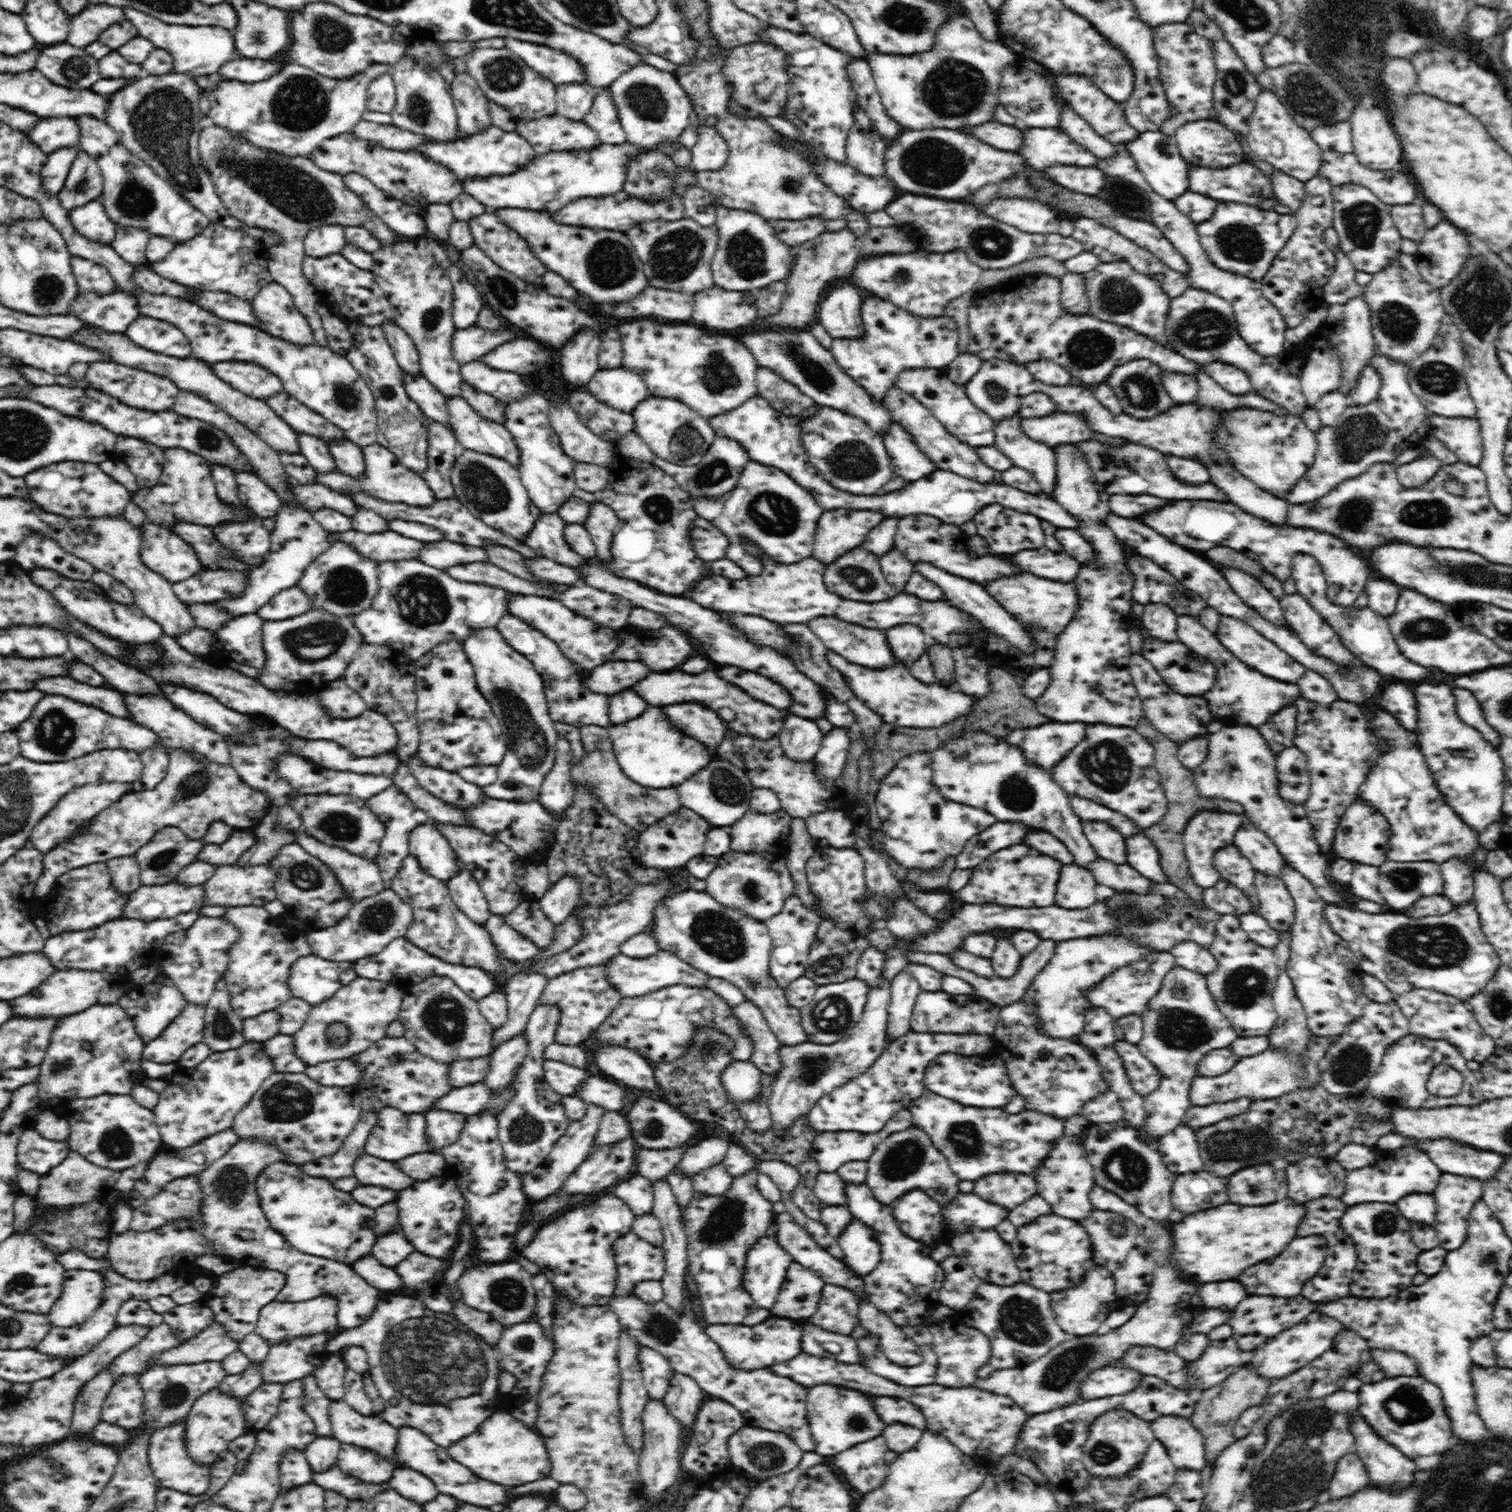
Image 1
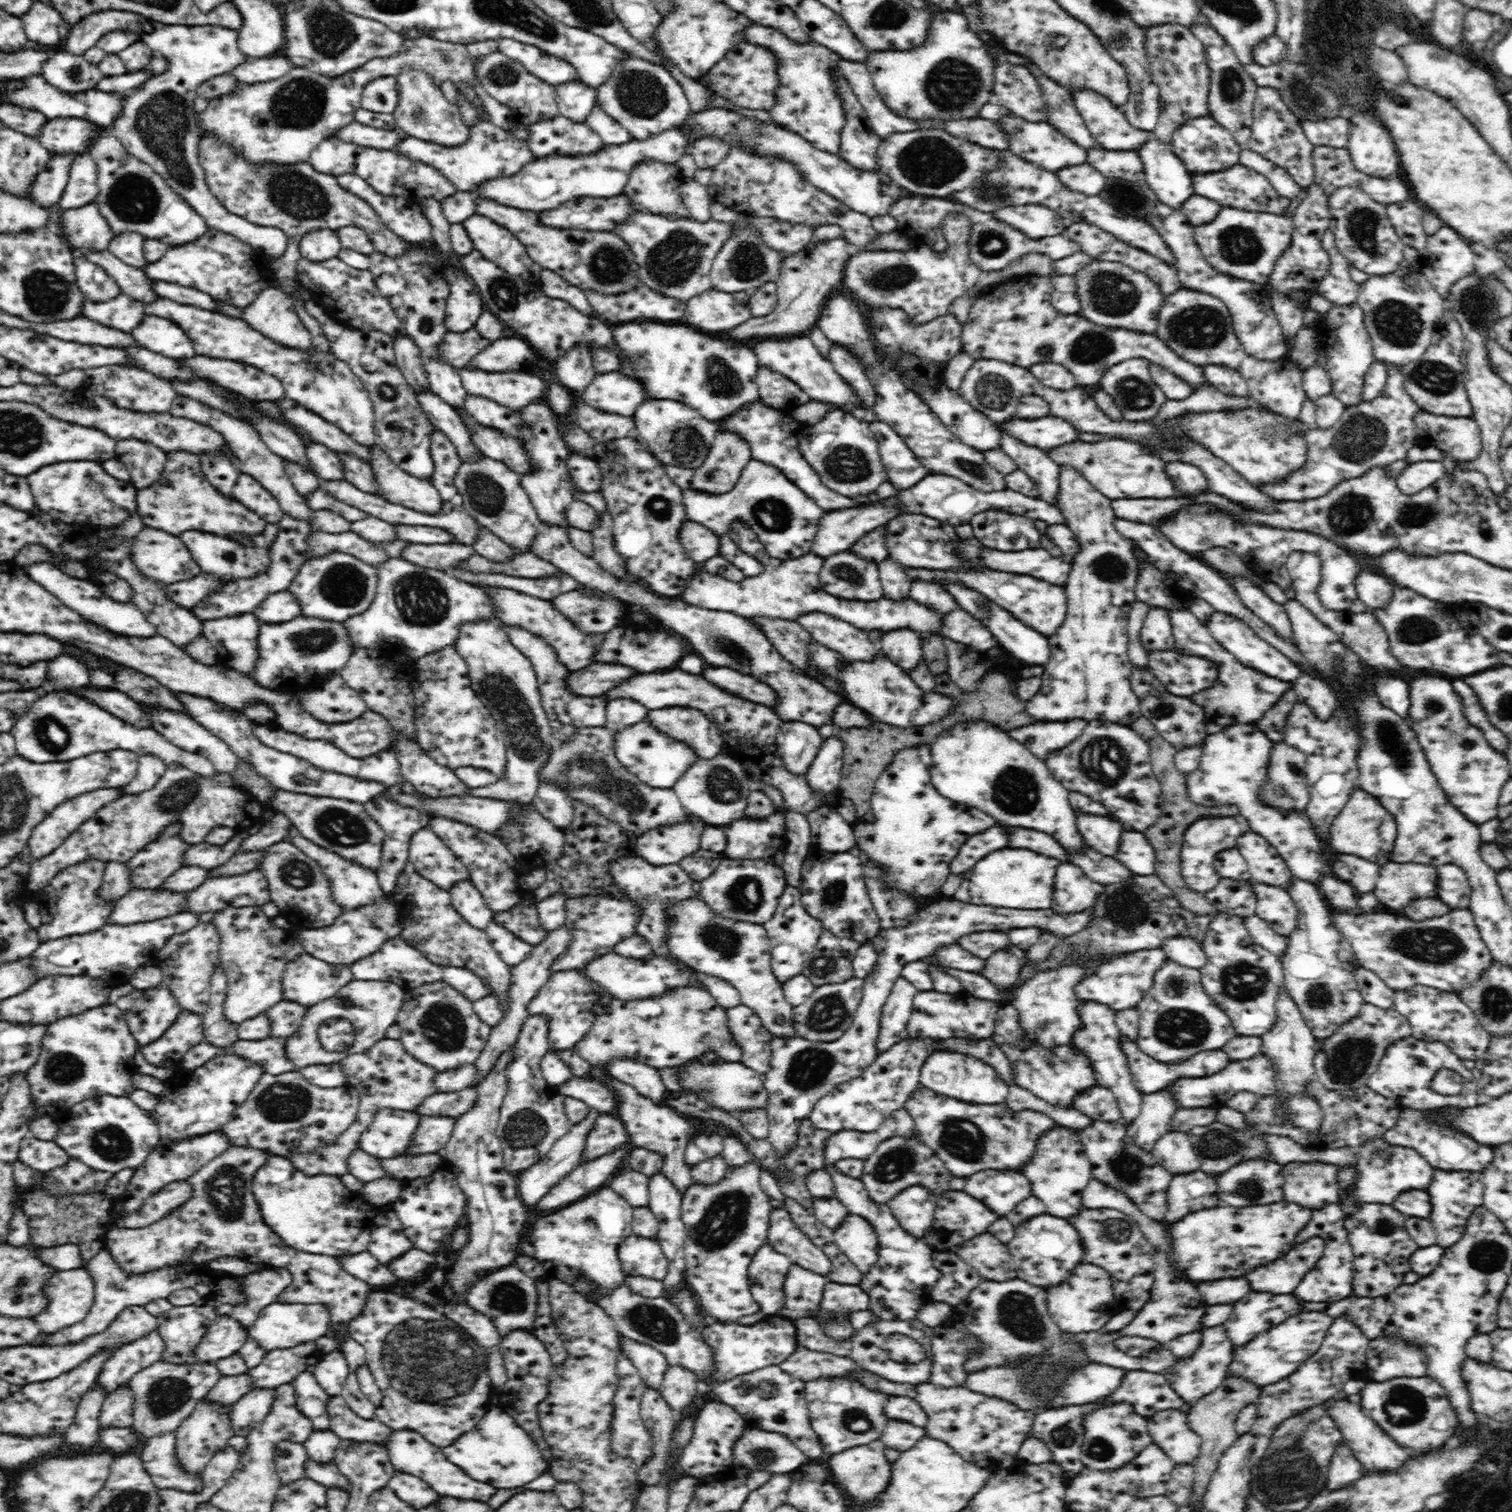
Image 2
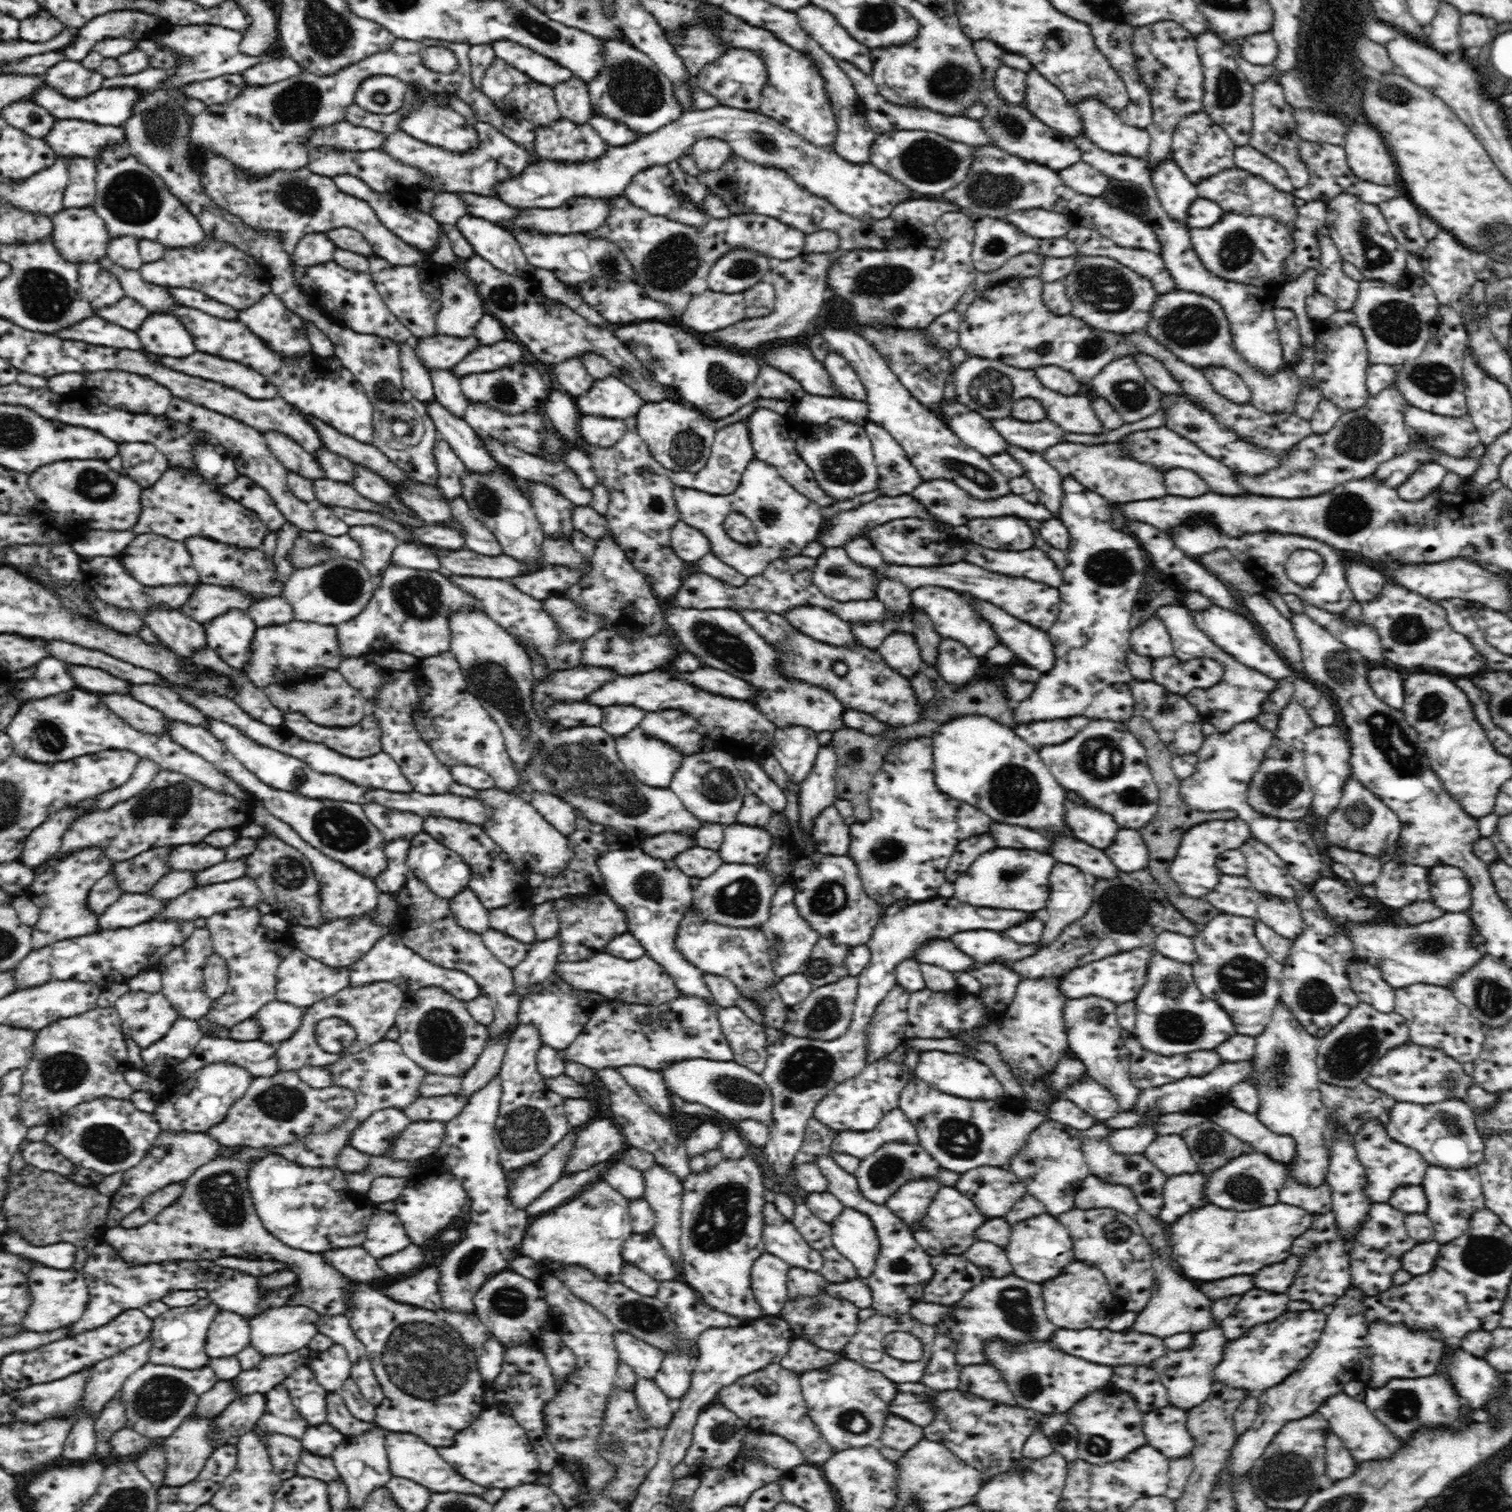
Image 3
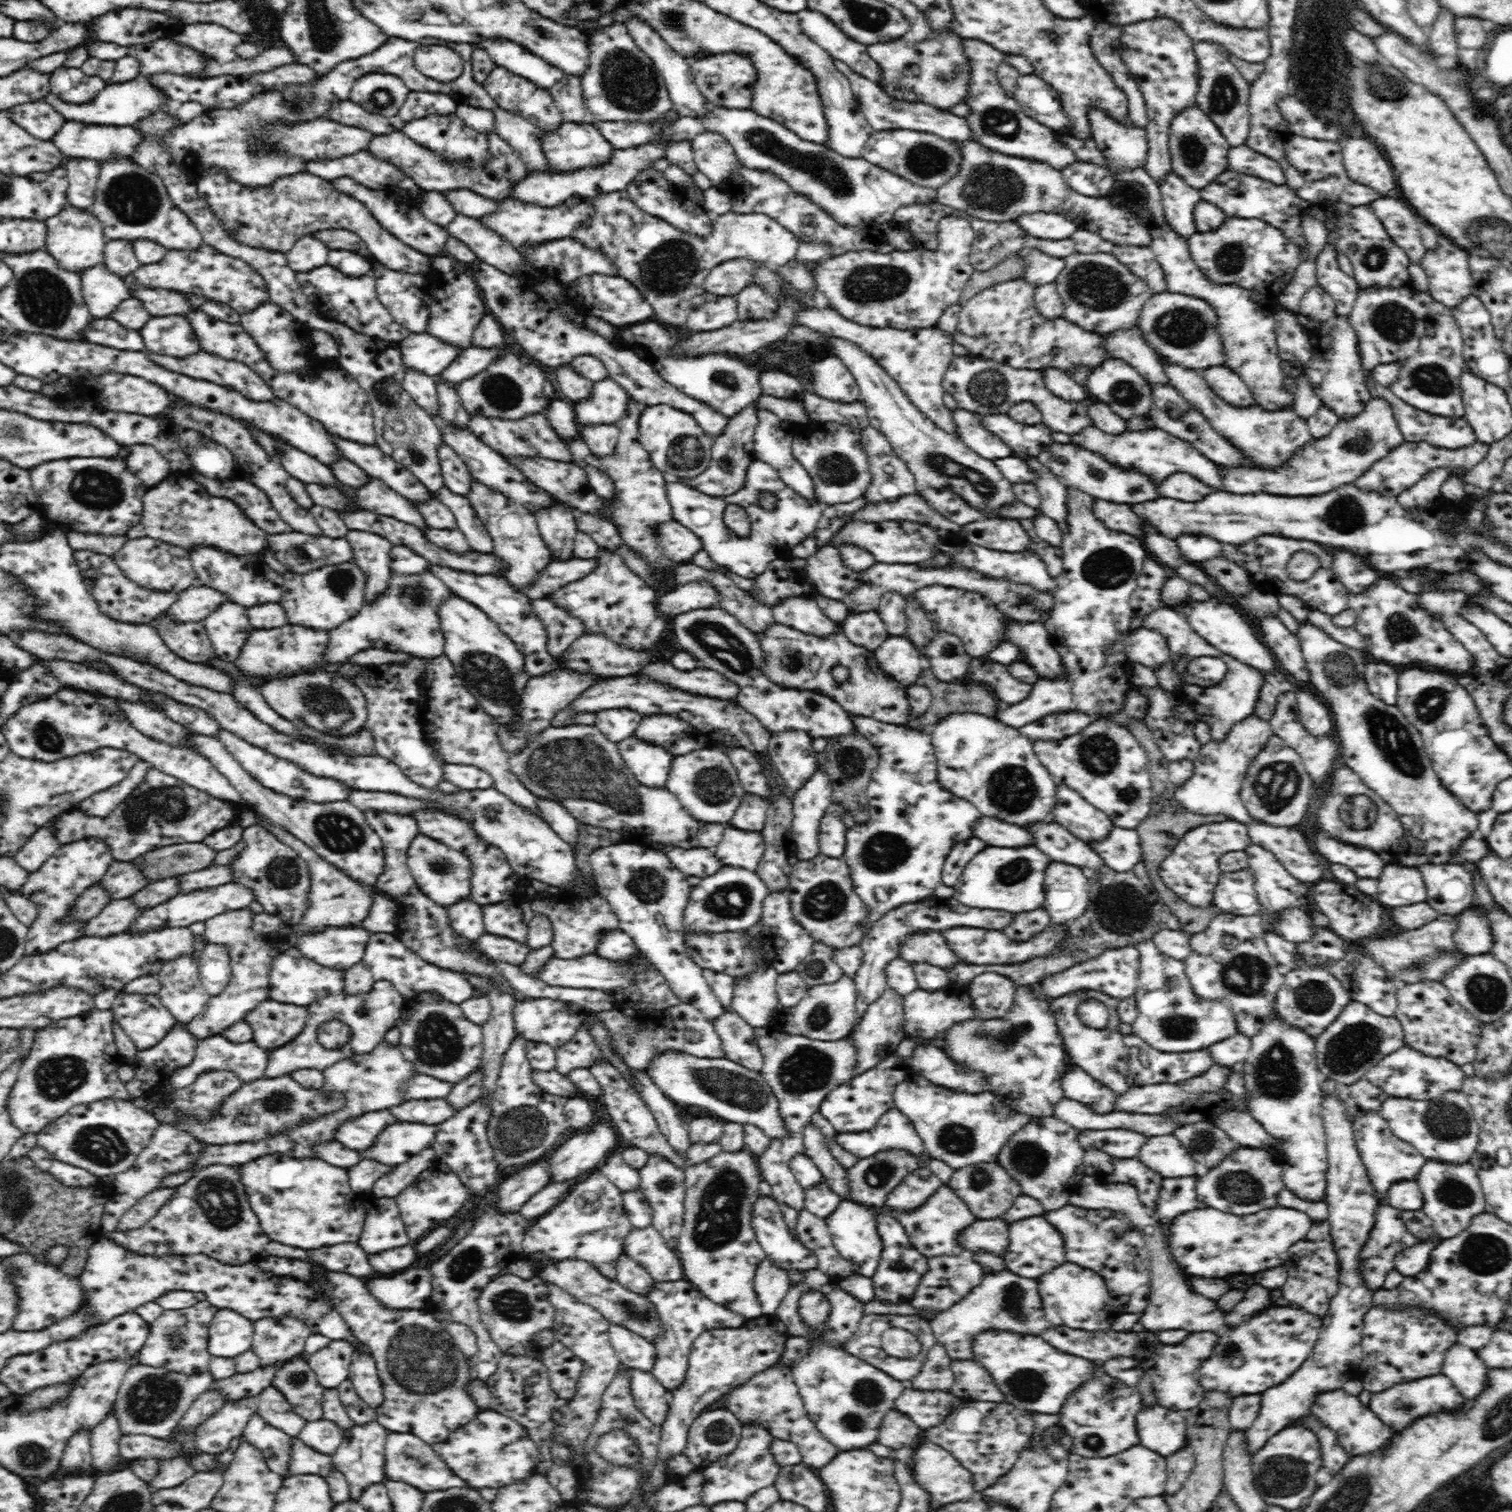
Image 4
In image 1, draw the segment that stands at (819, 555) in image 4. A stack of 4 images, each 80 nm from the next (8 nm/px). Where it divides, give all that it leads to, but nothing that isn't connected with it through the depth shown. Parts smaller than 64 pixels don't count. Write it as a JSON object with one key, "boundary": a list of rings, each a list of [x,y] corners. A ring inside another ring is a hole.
{"boundary":[[[861,545],[841,554],[837,559],[827,564],[823,571],[823,581],[826,588],[846,600],[868,603],[880,602],[896,596],[900,592],[888,584],[884,573],[881,571],[879,558],[880,556],[876,556]]]}

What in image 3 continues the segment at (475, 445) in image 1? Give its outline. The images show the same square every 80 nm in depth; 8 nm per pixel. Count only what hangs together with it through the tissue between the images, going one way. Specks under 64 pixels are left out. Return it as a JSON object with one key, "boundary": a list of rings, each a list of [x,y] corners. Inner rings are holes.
{"boundary":[[[496,439],[481,440],[483,440],[485,448],[490,452],[490,455],[494,457],[494,460],[510,469],[517,477],[526,479],[527,481],[531,480],[532,482],[541,482],[542,484],[551,486],[551,488],[557,490],[562,494],[562,496],[565,496],[570,502],[572,502],[574,506],[591,506],[592,491],[584,487],[582,481],[578,479],[576,471],[570,469],[565,461],[550,462],[546,461],[544,457],[540,457],[540,455],[522,452],[518,450],[517,447],[514,447],[514,445],[500,443],[500,441]]]}

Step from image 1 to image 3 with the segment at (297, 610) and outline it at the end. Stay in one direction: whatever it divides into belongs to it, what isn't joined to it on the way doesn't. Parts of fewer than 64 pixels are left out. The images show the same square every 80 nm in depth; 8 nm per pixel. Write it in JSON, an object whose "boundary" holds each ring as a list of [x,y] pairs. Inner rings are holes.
{"boundary":[[[270,596],[256,600],[247,613],[257,628],[286,624],[293,620],[292,605],[283,596]]]}

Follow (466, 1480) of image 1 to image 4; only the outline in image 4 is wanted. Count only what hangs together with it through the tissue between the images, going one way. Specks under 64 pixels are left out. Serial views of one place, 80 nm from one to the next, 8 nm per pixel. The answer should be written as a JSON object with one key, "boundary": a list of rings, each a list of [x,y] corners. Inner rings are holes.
{"boundary":[[[389,1432],[387,1434],[383,1469],[386,1480],[405,1482],[421,1489],[424,1493],[469,1486],[461,1478],[452,1474],[451,1468],[437,1455],[433,1445],[424,1444],[422,1439],[410,1433]]]}

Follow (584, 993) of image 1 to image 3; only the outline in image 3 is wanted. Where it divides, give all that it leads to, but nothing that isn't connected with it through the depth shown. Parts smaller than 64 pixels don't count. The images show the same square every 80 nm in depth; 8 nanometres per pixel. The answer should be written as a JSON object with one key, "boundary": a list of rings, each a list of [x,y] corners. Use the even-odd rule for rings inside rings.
{"boundary":[[[557,974],[550,975],[543,983],[544,990],[538,994],[522,997],[517,1012],[518,1024],[531,1024],[539,1032],[541,1041],[557,1051],[563,1051],[582,1032],[590,1015],[598,1008],[589,1000],[581,998],[582,990],[572,988]]]}

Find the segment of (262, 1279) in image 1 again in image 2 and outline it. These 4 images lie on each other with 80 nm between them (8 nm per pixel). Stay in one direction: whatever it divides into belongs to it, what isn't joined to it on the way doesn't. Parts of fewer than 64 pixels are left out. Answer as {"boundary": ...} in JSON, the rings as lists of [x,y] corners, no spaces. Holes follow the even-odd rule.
{"boundary":[[[270,1268],[270,1270],[265,1269],[262,1272],[254,1272],[254,1274],[236,1277],[240,1281],[240,1291],[246,1295],[246,1302],[242,1302],[242,1304],[224,1304],[223,1302],[210,1300],[210,1303],[214,1304],[214,1309],[216,1309],[218,1315],[234,1318],[234,1320],[240,1322],[240,1326],[244,1327],[244,1329],[254,1323],[258,1316],[260,1316],[262,1309],[276,1302],[277,1296],[282,1294],[292,1284],[292,1276],[284,1268],[274,1268],[274,1270]]]}

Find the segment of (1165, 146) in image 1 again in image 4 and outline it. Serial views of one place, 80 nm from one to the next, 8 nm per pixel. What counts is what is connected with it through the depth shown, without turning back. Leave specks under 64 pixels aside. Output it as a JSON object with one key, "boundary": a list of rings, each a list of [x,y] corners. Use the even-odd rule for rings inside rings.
{"boundary":[[[1174,172],[1163,179],[1159,188],[1166,222],[1180,237],[1190,239],[1197,232],[1193,213],[1201,202],[1200,192]]]}

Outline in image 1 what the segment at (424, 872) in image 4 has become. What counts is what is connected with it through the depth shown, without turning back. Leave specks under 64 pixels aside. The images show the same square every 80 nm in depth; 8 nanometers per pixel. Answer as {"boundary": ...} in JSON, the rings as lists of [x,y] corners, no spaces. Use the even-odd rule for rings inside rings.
{"boundary":[[[432,821],[416,826],[408,840],[409,854],[417,858],[430,876],[447,883],[458,874],[458,856]]]}

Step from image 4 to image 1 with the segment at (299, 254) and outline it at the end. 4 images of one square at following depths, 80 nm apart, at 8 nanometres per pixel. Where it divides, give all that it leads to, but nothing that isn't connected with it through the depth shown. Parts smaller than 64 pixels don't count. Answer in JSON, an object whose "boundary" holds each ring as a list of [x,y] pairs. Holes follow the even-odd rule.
{"boundary":[[[325,225],[314,228],[304,238],[306,257],[324,258],[330,254],[338,254],[347,246],[344,227],[340,225]]]}

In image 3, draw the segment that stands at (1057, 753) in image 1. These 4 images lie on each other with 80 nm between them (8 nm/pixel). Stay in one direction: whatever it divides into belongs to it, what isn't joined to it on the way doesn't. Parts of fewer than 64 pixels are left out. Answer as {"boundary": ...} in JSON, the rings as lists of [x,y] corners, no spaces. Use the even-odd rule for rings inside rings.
{"boundary":[[[1084,716],[1074,718],[1062,718],[1062,720],[1044,720],[1044,722],[1032,722],[1032,724],[1016,725],[1014,733],[1022,737],[1022,740],[1034,747],[1036,751],[1042,750],[1046,744],[1058,744],[1072,738],[1076,732],[1080,732],[1090,720]]]}

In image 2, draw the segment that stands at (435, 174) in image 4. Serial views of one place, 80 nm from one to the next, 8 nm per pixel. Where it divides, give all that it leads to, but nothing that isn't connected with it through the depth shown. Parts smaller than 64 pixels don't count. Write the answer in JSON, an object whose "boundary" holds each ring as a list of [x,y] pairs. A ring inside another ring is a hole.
{"boundary":[[[478,121],[470,127],[468,140],[464,144],[448,148],[441,144],[426,142],[414,137],[404,137],[396,146],[395,151],[407,156],[412,161],[420,161],[426,165],[434,166],[448,178],[458,191],[472,191],[481,184],[494,178],[510,177],[532,163],[536,157],[530,150],[527,141],[512,136],[491,121]]]}

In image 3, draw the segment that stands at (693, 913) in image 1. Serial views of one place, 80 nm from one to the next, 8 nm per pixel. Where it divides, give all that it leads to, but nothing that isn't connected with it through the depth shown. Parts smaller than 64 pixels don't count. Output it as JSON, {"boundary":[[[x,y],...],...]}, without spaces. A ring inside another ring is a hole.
{"boundary":[[[688,908],[684,917],[674,940],[674,945],[682,956],[703,973],[712,973],[732,980],[738,987],[739,994],[754,999],[762,1007],[762,1024],[781,1029],[787,1019],[788,1006],[781,1001],[775,988],[778,978],[769,955],[768,939],[761,928],[732,928],[708,923],[693,908]]]}

